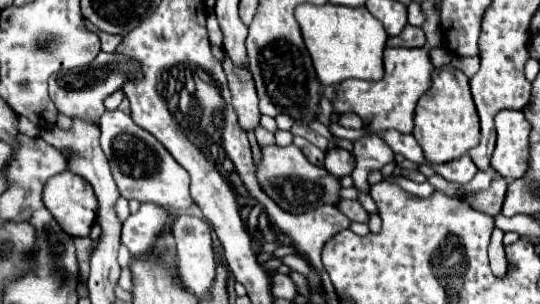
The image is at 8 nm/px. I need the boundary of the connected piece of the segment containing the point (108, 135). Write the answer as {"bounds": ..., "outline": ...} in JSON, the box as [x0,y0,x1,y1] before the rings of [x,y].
{"bounds":[102,111,194,209],"outline":[[[106,111],[102,115],[102,151],[108,157],[114,181],[120,195],[126,199],[138,199],[140,203],[156,203],[172,209],[190,209],[194,203],[190,195],[190,175],[176,163],[176,159],[150,135],[136,127],[130,115],[122,111]]]}

